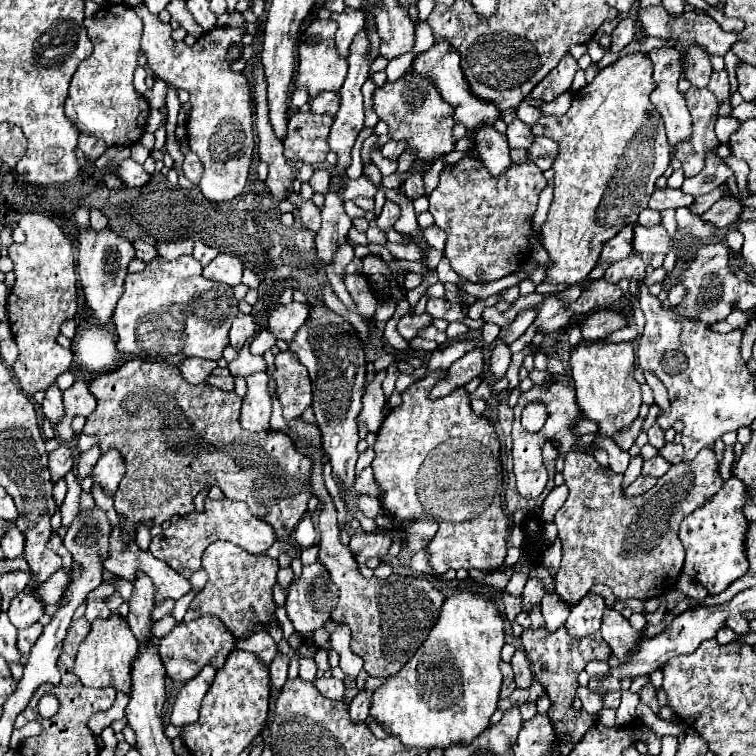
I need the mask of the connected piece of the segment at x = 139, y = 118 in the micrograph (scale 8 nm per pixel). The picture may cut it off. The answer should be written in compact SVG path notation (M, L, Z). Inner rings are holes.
M125 2L109 4L109 6L101 8L95 16L85 18L85 28L89 32L89 40L93 42L93 54L79 64L77 72L71 78L69 96L65 102L65 116L71 120L71 124L81 134L99 138L107 146L133 146L143 136L147 116L149 116L147 100L133 88L133 72L137 68L139 40L141 40L141 32L143 32L141 18L135 14L135 8Z

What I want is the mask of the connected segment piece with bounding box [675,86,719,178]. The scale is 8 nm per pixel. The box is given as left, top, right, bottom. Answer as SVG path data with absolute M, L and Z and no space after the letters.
M695 86L685 92L685 100L693 118L693 134L689 140L675 144L675 156L683 166L685 178L689 178L703 170L709 152L717 152L719 142L713 132L717 120L717 100L707 88L701 90Z

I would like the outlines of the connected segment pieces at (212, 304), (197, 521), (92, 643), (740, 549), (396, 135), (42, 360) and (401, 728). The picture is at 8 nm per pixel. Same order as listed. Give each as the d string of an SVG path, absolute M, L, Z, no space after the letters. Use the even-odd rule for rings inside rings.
M179 256L171 262L157 264L153 268L145 268L137 274L127 274L125 292L117 302L113 322L117 332L117 350L125 354L133 354L143 360L153 360L167 366L181 366L187 358L207 358L219 360L225 346L229 344L229 328L233 318L237 316L237 298L233 296L233 288L229 284L211 282L203 278L203 266L193 256Z
M209 500L205 512L191 512L181 516L175 524L171 524L167 530L157 534L151 540L149 550L153 556L159 556L159 560L167 562L175 572L179 572L183 578L191 578L201 568L201 556L209 544L215 540L229 540L241 548L245 548L251 554L265 554L271 544L277 540L275 530L255 518L251 512L247 512L247 506L243 502L233 500Z
M111 616L107 620L97 618L91 626L91 632L79 646L79 654L75 660L75 674L85 686L105 688L115 686L119 692L131 690L131 668L133 660L139 654L139 644L129 630L129 624L123 616Z
M729 478L707 504L691 512L681 522L679 538L687 552L683 572L701 582L709 590L709 594L723 592L733 580L745 576L749 570L749 560L745 552L749 520L743 514L743 506L751 500L751 496L753 494L745 488L745 484L741 484L739 478Z
M409 76L409 80L399 78L397 82L387 82L383 88L375 90L373 96L375 112L389 126L389 136L393 140L407 140L409 148L419 152L421 160L433 160L443 152L451 152L455 146L455 138L451 136L453 124L453 108L437 96L433 84L429 80L421 80L421 76Z
M25 214L19 220L19 228L25 232L27 240L9 246L9 258L15 264L17 280L7 298L7 314L13 338L19 346L13 372L21 390L33 396L39 390L47 390L55 378L71 366L73 352L59 346L57 336L61 324L75 318L77 312L77 272L73 244L51 218L43 214Z
M471 590L455 592L449 596L441 608L441 616L429 632L425 644L417 648L415 656L387 682L373 692L373 708L371 716L383 724L391 734L399 736L399 740L409 748L447 748L451 744L471 744L483 730L489 726L489 718L493 716L499 690L501 690L501 670L499 670L499 654L505 644L503 634L503 618L497 604Z

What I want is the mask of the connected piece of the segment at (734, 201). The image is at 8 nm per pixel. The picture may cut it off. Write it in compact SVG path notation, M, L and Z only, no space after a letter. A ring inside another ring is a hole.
M723 196L719 202L715 202L701 218L707 222L713 222L717 228L727 228L733 222L739 220L743 210L743 204L735 196Z

